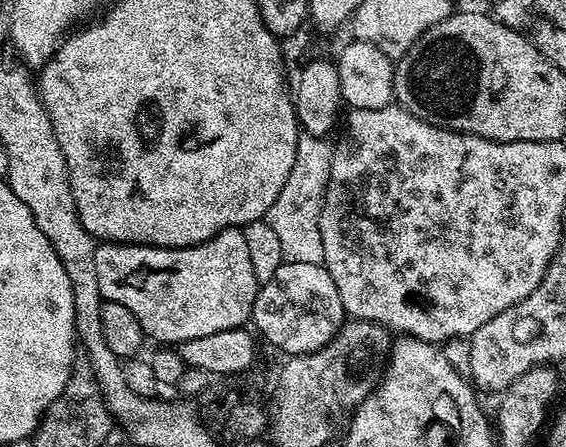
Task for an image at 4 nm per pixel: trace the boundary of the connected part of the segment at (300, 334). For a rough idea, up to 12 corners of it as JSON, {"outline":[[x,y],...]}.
{"outline":[[284,261],[251,326],[282,355],[310,354],[347,321],[324,265]]}

